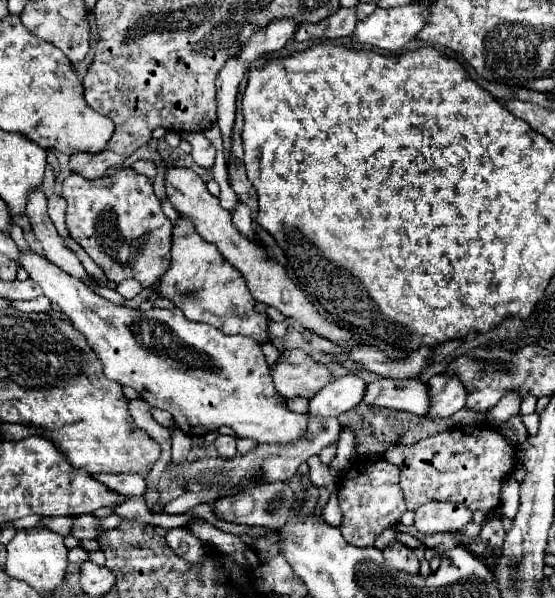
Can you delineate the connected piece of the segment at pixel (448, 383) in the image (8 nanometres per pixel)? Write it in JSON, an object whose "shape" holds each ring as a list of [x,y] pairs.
{"shape":[[[444,374],[432,376],[428,382],[430,392],[430,404],[428,404],[428,418],[444,418],[452,416],[454,412],[464,408],[464,386],[460,386],[454,378],[448,378]]]}

